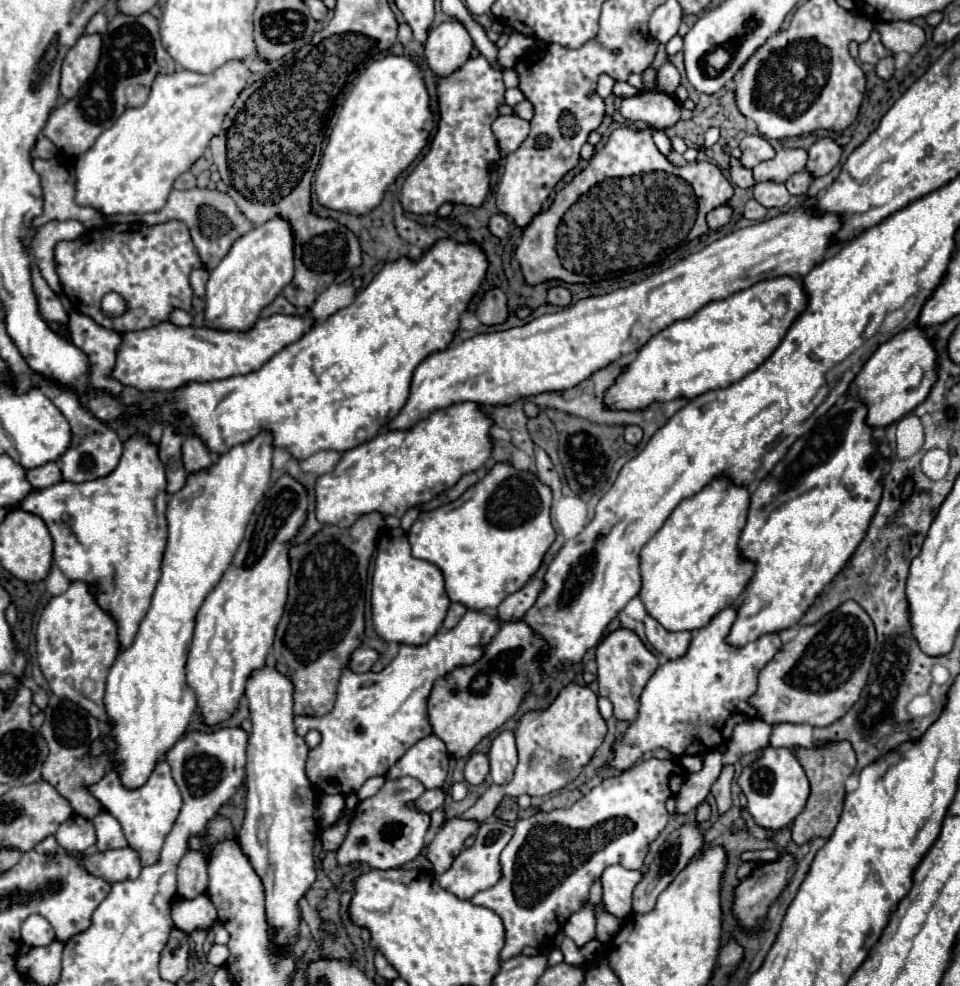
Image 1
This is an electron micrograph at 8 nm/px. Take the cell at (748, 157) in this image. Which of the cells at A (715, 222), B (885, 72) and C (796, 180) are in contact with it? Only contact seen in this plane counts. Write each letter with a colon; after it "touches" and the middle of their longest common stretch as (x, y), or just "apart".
A: apart
B: apart
C: apart

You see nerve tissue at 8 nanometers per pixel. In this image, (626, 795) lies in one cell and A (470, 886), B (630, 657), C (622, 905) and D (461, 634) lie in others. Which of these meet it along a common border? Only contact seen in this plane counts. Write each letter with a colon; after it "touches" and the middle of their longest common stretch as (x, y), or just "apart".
A: touches (500, 865)
B: apart
C: touches (620, 865)
D: apart

